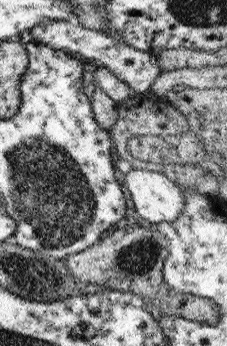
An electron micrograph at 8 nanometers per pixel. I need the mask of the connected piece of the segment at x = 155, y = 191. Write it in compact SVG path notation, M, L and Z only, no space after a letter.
M131 170L123 178L137 214L153 226L174 221L186 200L180 188L158 170Z

